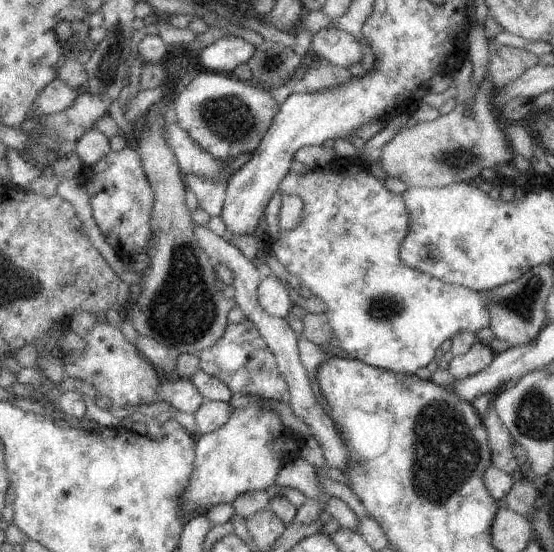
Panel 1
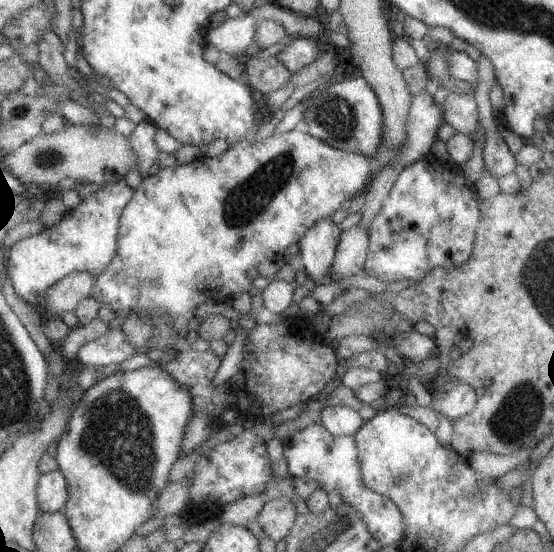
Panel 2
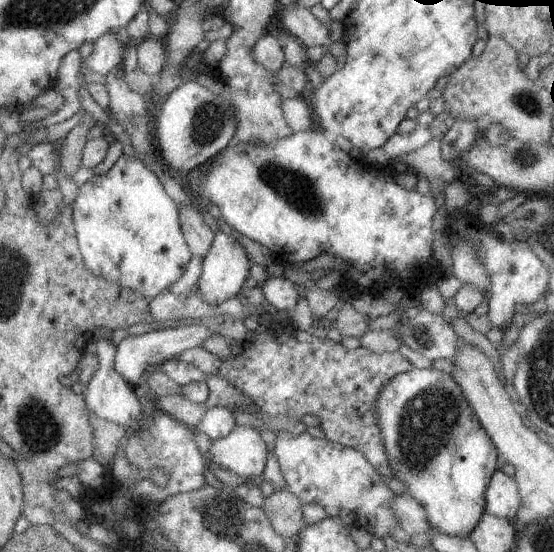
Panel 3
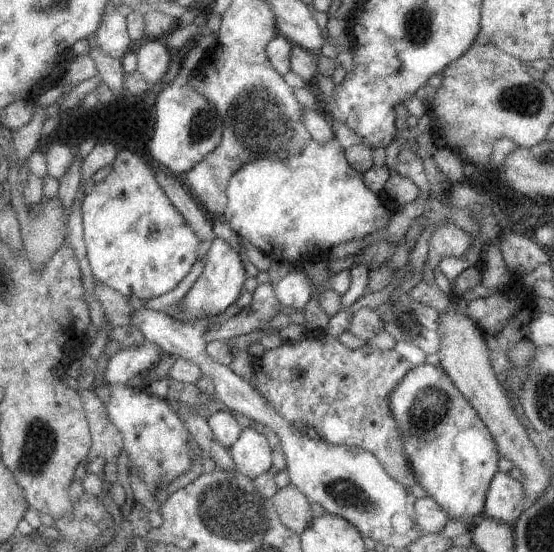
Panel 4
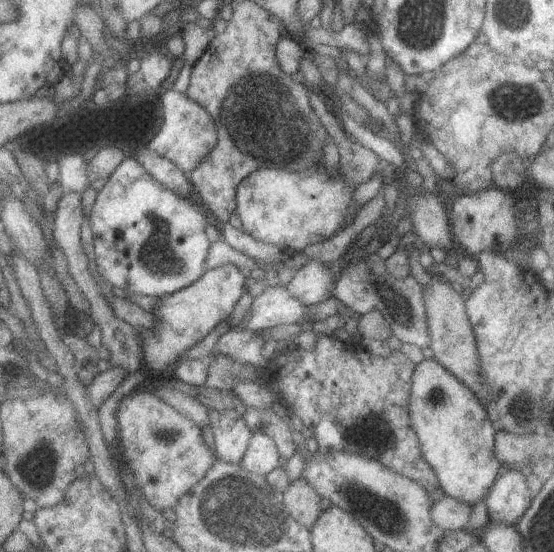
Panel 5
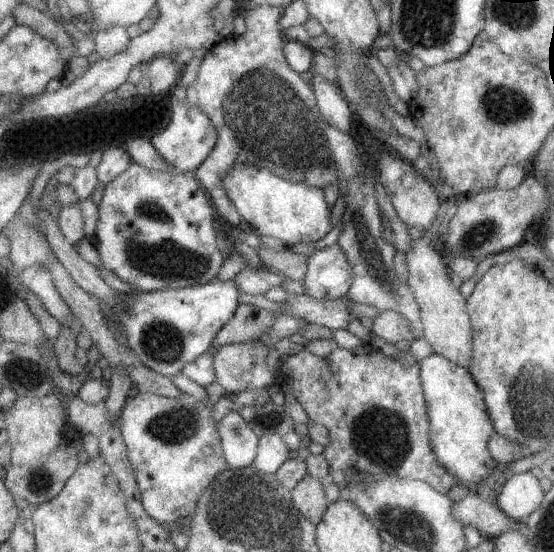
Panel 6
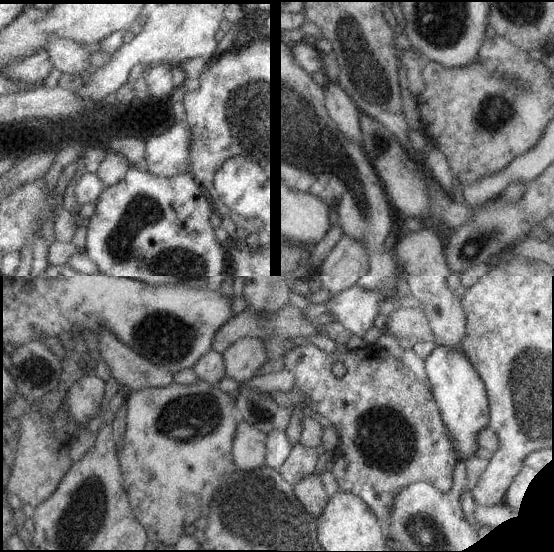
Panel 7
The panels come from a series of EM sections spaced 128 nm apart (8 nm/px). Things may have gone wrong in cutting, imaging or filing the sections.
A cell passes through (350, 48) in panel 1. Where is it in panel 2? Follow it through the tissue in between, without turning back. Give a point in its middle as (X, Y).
(233, 37)

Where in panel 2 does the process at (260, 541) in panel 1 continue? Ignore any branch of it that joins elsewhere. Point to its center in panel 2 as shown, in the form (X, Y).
(277, 518)

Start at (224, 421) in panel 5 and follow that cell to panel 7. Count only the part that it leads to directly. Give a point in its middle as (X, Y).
(248, 449)

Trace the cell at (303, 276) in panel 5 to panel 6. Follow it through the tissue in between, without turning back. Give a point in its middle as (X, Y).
(328, 273)

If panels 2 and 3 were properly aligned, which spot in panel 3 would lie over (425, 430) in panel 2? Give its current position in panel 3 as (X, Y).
(128, 430)

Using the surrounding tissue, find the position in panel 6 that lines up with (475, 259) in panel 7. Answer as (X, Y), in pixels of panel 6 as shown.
(472, 258)

